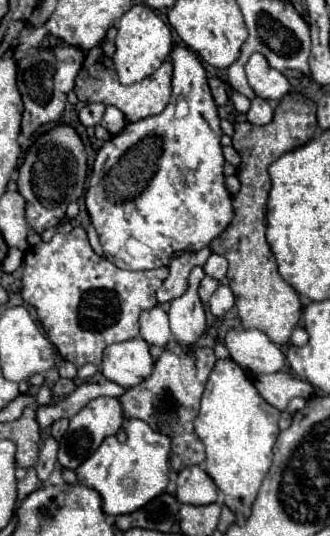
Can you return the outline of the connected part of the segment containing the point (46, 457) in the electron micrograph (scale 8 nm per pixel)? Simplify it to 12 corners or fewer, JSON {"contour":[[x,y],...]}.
{"contour":[[48,436],[42,444],[36,474],[44,482],[56,466],[58,442]]}

